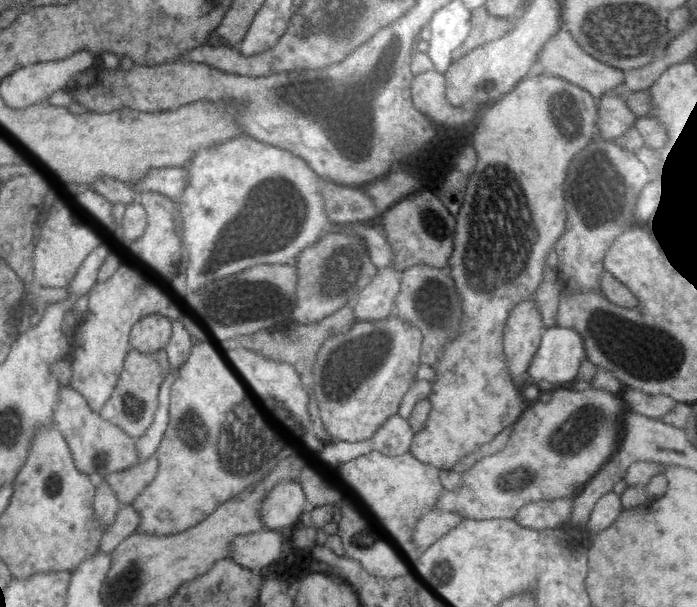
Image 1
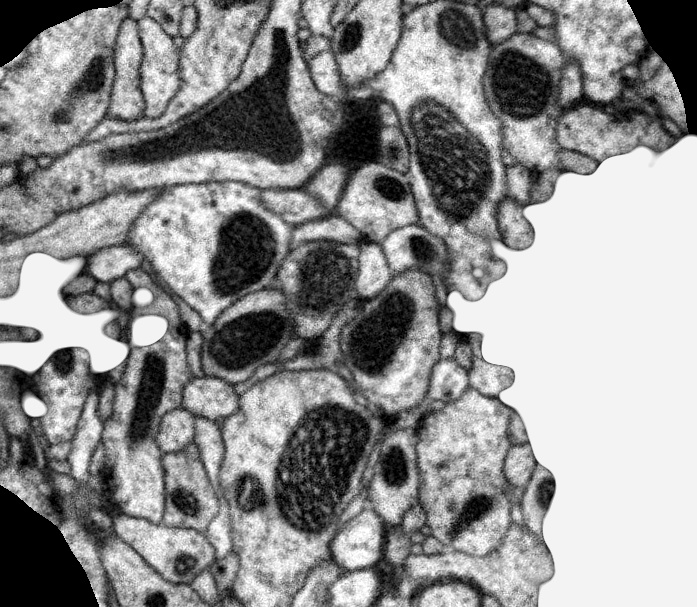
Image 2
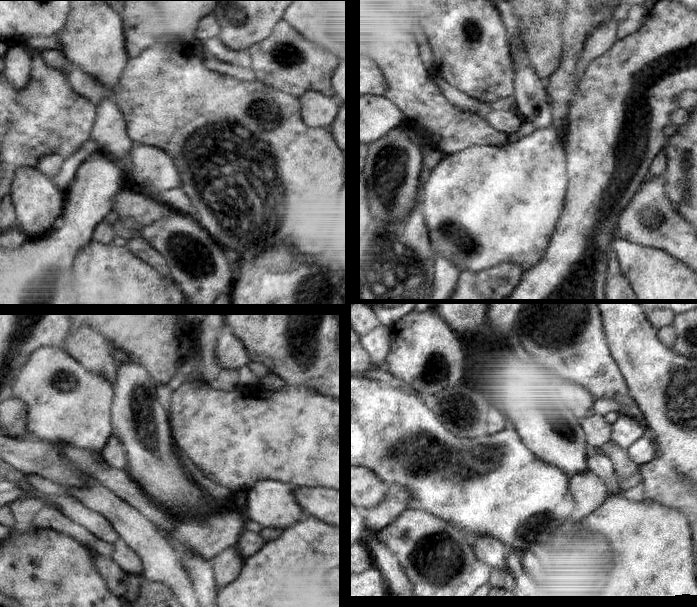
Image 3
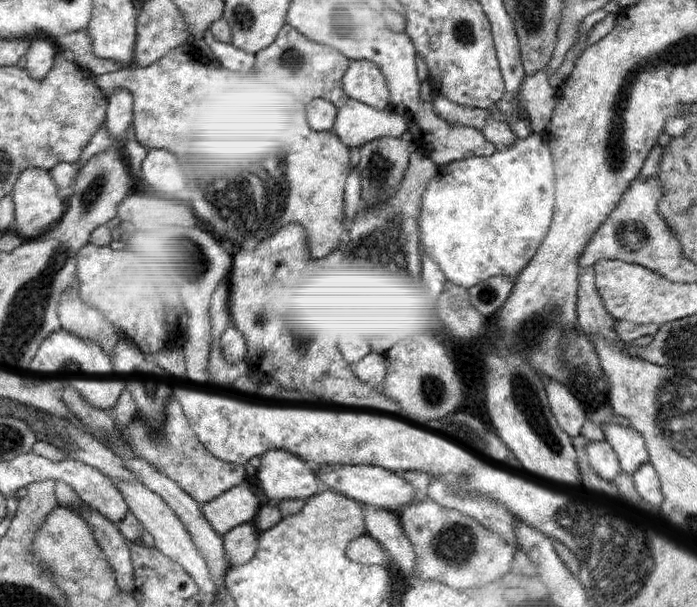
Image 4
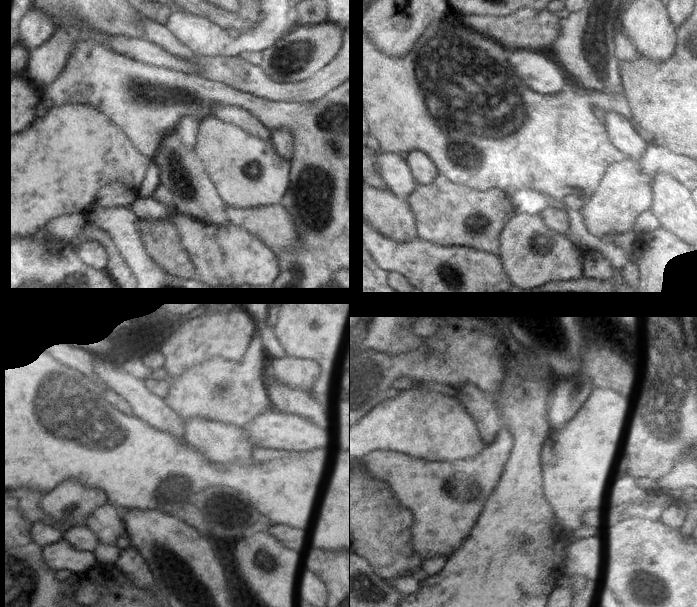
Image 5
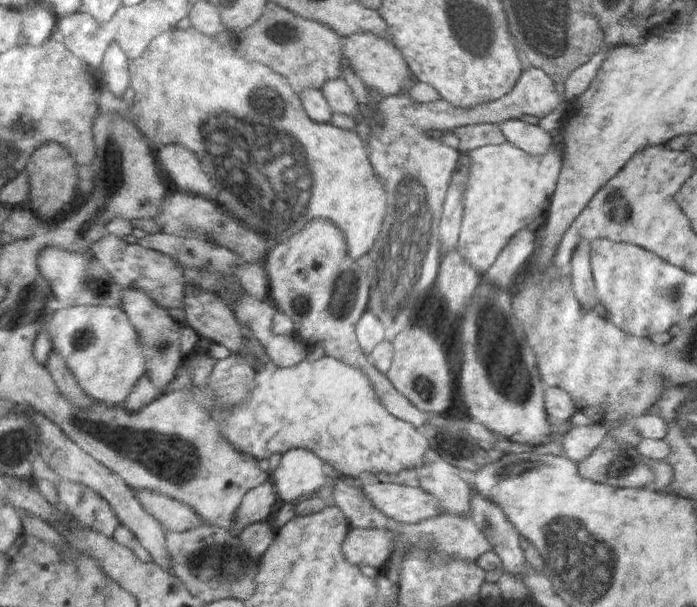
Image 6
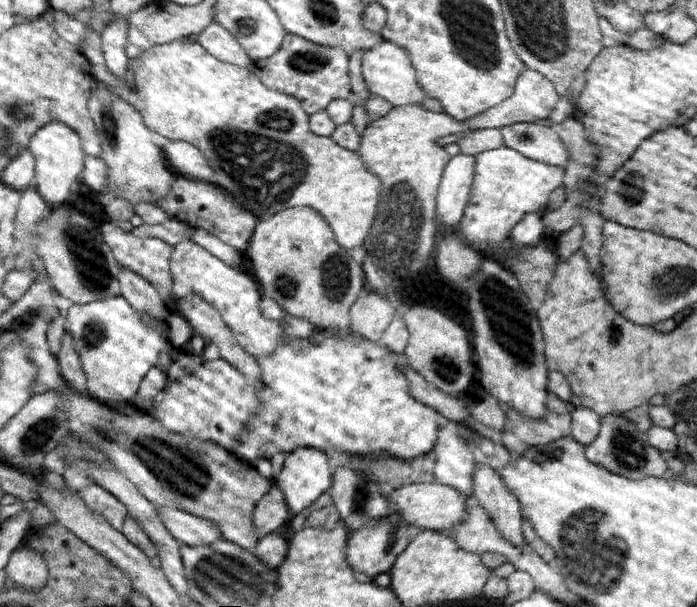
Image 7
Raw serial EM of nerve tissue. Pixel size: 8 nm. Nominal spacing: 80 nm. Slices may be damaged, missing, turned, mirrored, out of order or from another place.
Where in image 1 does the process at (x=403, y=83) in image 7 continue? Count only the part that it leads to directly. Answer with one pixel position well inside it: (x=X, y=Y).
(x=150, y=332)

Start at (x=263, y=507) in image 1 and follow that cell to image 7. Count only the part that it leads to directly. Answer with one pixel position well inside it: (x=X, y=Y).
(x=184, y=158)

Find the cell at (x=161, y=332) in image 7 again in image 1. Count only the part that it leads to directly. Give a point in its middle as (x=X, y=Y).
(x=454, y=588)

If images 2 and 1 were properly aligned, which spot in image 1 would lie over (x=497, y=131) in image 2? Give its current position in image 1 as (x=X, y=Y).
(x=551, y=219)

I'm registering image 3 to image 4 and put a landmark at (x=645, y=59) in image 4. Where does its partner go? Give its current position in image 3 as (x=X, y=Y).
(x=667, y=61)

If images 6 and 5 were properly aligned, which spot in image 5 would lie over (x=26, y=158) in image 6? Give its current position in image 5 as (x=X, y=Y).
(x=678, y=50)

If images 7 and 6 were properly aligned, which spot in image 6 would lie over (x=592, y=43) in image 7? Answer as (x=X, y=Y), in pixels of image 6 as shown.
(x=597, y=40)

